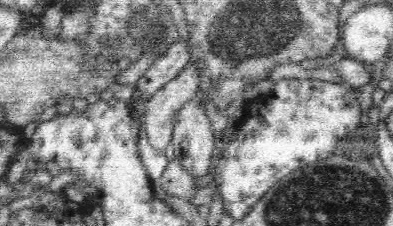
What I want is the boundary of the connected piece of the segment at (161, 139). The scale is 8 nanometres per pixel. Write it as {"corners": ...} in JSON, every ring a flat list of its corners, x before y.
{"corners":[[188,63,174,81,161,87,143,105,142,115,145,117,143,126,147,132,147,139,159,154,162,154,171,143,176,113,188,99,200,95,199,74,197,65]]}

